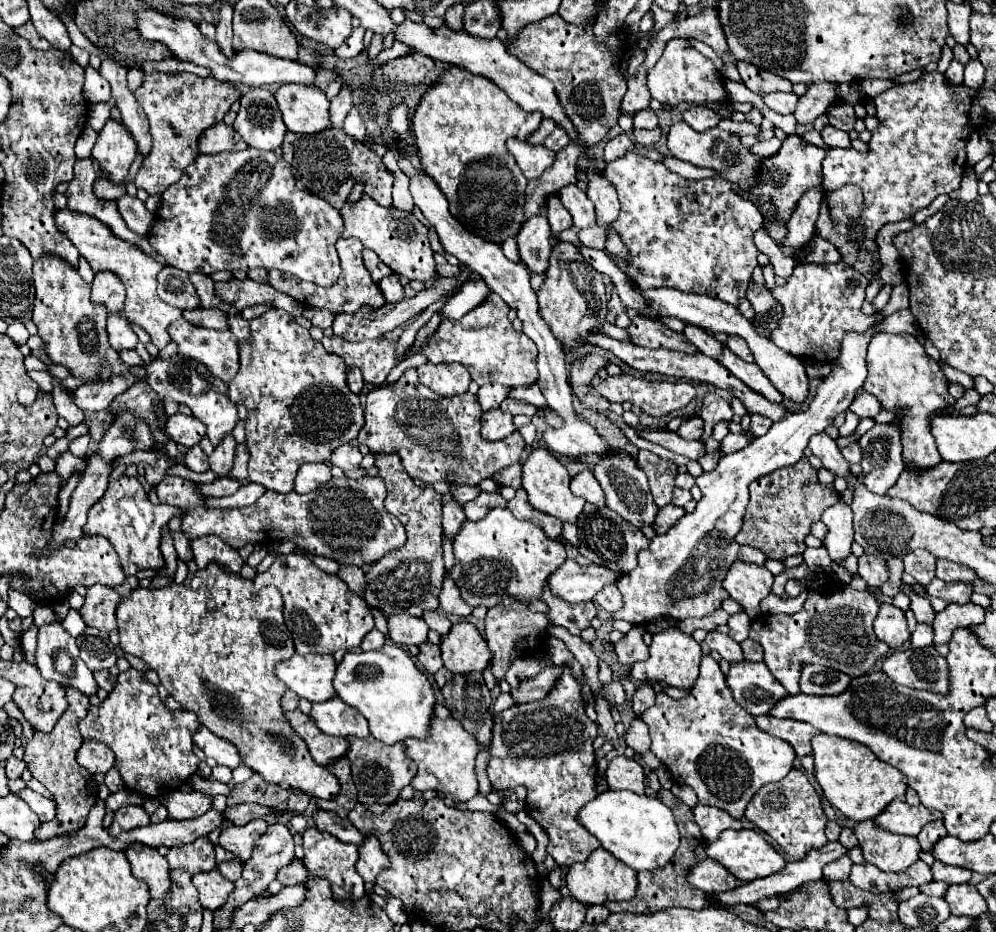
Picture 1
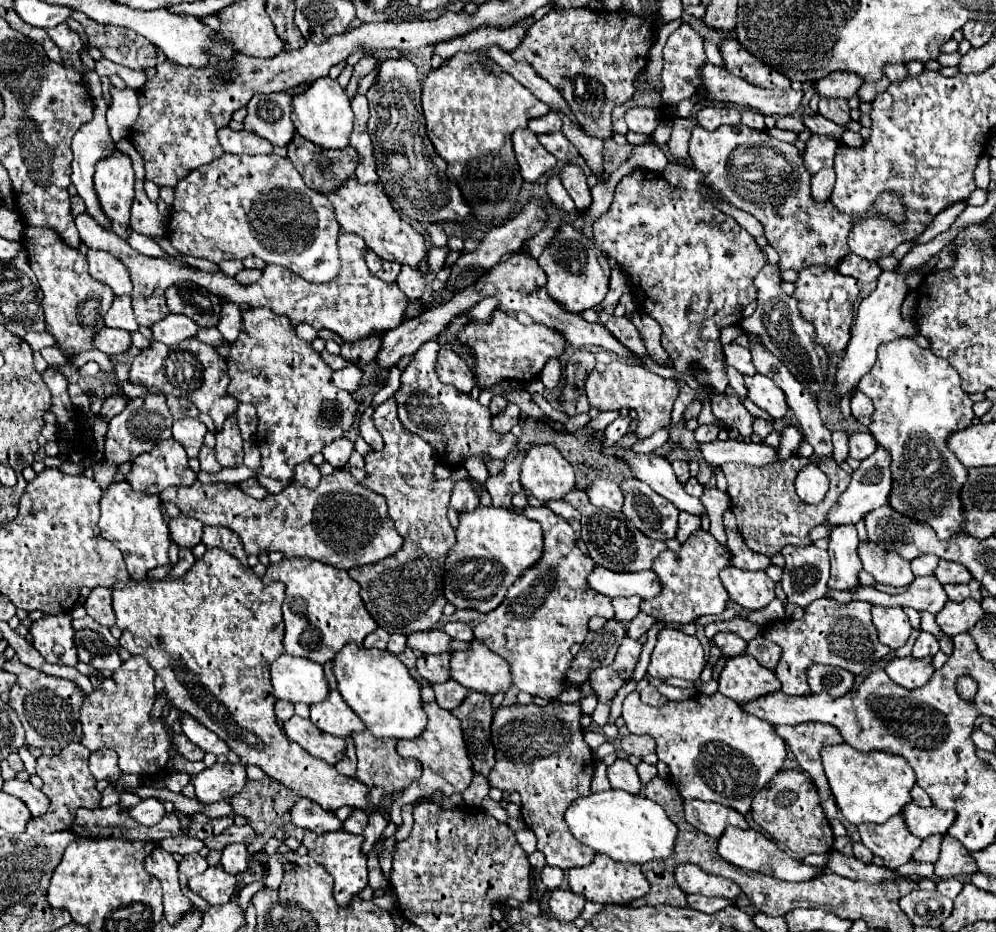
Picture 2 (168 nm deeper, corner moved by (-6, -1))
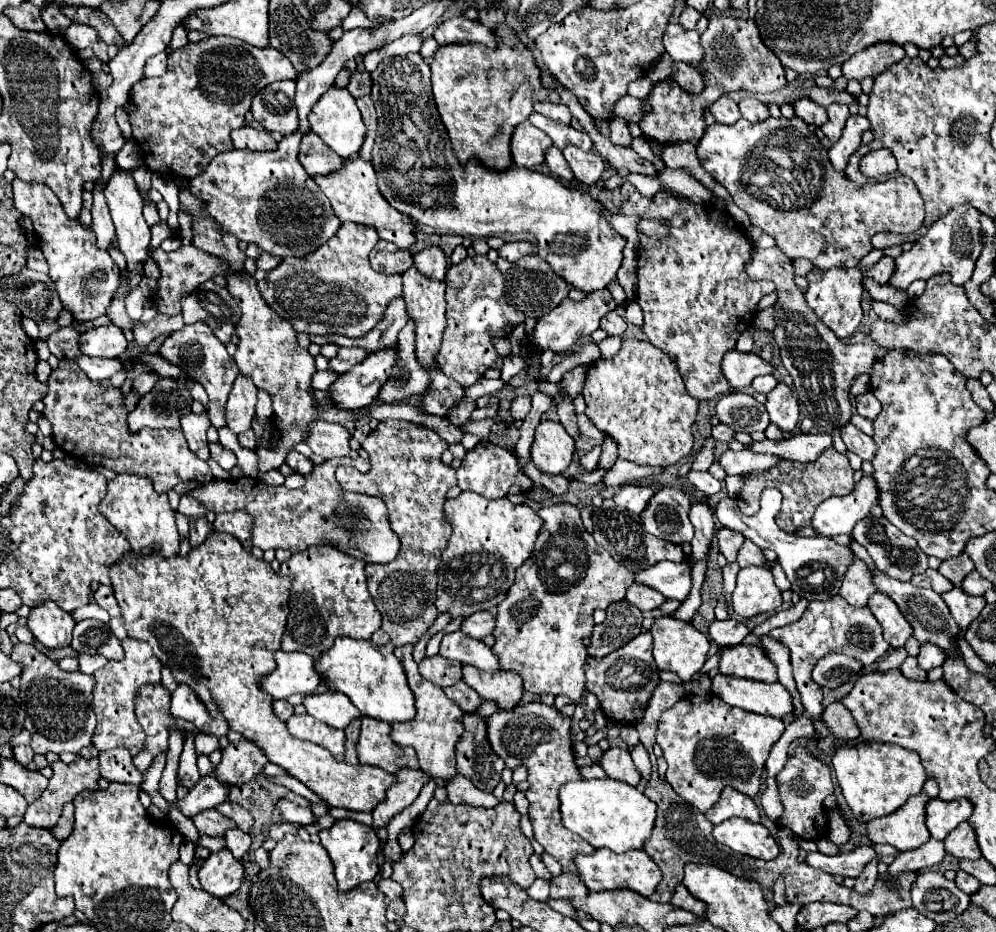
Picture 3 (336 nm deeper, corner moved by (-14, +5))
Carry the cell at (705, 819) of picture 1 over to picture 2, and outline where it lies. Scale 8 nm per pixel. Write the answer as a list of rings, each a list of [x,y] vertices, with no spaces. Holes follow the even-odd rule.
[[[696,799],[684,801],[684,813],[686,813],[686,821],[694,829],[714,839],[718,839],[728,825],[734,825],[740,829],[748,827],[742,813],[720,803],[706,803],[706,801],[696,801]]]

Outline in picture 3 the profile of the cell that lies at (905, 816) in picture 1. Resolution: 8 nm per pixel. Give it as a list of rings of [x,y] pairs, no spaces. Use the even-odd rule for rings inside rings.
[[[930,799],[926,805],[926,827],[934,839],[944,839],[962,821],[972,815],[972,803],[968,799],[942,801]]]

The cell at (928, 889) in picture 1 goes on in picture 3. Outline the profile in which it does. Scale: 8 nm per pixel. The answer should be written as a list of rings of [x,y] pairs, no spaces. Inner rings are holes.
[[[958,871],[954,883],[956,883],[964,893],[968,893],[968,895],[970,895],[970,893],[976,893],[976,889],[980,887],[980,883],[978,883],[970,873],[966,873],[966,871]]]

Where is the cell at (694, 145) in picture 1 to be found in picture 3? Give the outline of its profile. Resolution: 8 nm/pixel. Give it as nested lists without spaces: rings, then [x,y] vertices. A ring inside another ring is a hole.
[[[740,119],[734,125],[708,125],[700,143],[698,159],[702,167],[732,195],[734,203],[744,209],[750,217],[750,223],[760,227],[764,233],[776,239],[778,249],[790,257],[804,257],[812,261],[814,267],[832,269],[832,267],[856,267],[872,251],[870,239],[874,233],[892,231],[892,233],[914,233],[924,221],[924,201],[908,177],[888,177],[886,181],[870,183],[864,187],[848,181],[846,175],[836,175],[832,169],[826,149],[820,145],[818,137],[808,131],[808,125],[794,119],[766,119],[762,123],[750,123]],[[802,169],[806,175],[806,191],[796,179],[796,171]]]

